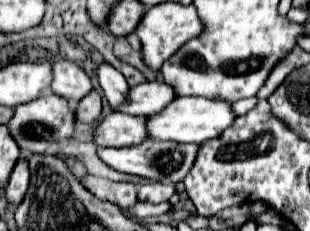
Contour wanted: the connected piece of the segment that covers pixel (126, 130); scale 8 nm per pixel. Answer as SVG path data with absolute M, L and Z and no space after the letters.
M111 112L95 124L95 144L97 146L135 146L147 140L145 116L129 116Z

